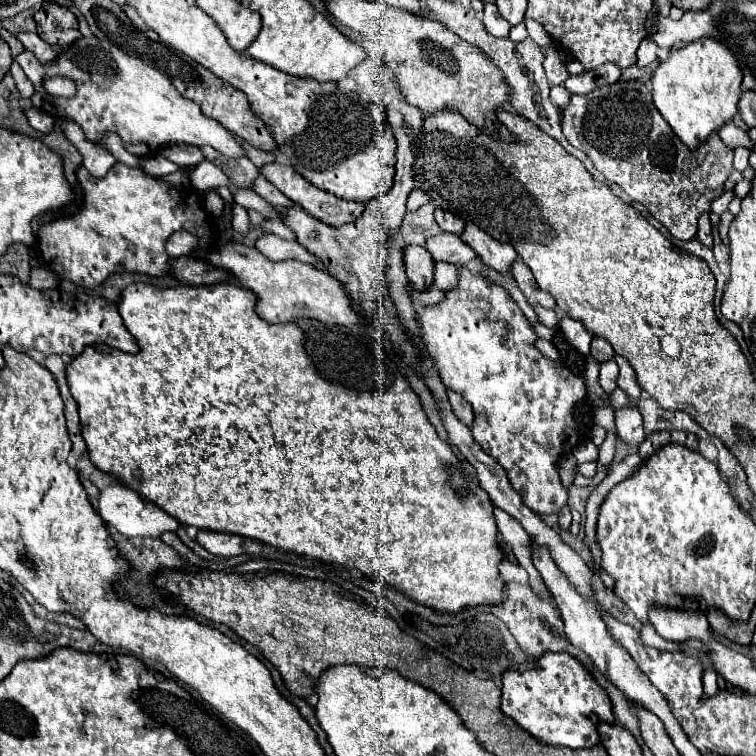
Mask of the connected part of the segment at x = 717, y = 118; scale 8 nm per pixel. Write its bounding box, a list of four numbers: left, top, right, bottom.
[652,37,742,149]

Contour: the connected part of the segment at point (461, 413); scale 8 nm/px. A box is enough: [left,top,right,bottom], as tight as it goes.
[448,389,474,425]

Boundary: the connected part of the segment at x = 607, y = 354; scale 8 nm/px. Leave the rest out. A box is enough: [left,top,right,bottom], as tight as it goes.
[590,337,614,363]

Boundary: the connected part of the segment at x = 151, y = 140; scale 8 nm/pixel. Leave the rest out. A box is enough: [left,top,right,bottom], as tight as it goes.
[16,37,246,159]

